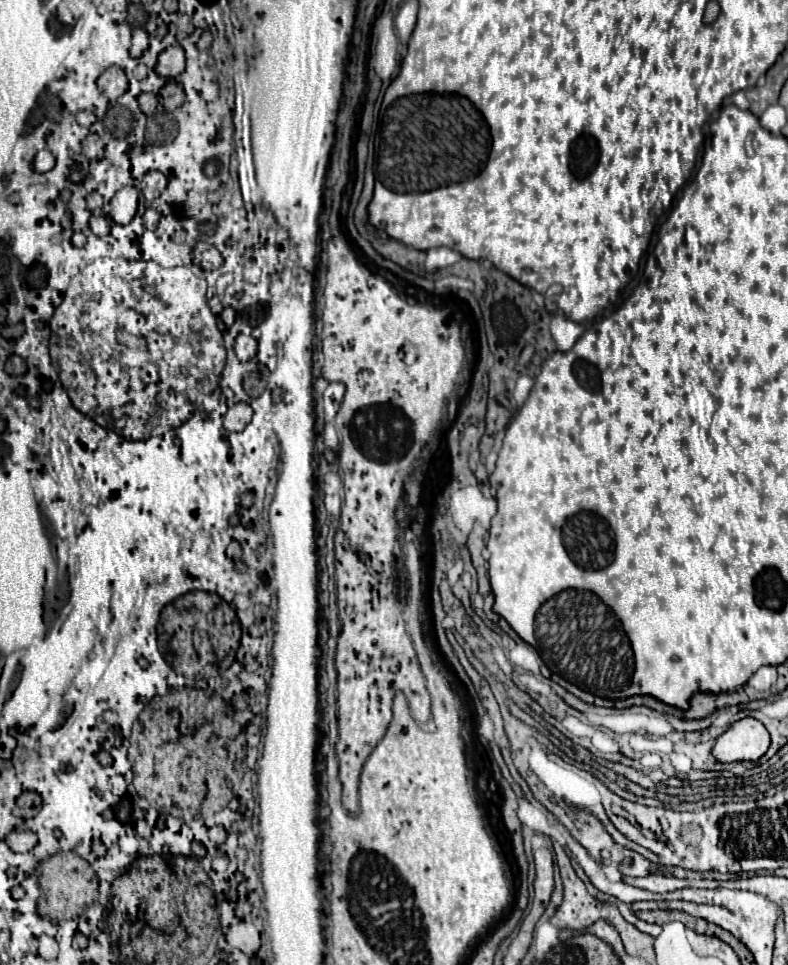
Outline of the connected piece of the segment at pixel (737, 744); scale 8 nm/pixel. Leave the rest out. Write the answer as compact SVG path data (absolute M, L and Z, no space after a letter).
M744 717L732 723L714 745L714 757L722 763L758 761L770 747L768 729L754 717Z

